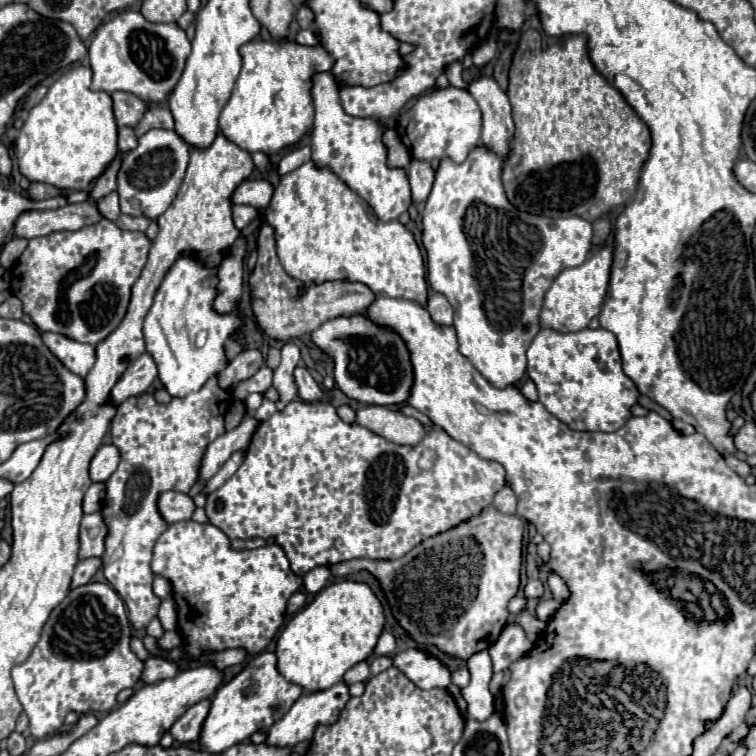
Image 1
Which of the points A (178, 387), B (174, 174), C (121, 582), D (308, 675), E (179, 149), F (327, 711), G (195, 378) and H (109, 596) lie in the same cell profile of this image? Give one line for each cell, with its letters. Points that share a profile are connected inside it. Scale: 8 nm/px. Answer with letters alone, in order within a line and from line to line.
A G
B E
C
D
F
H

